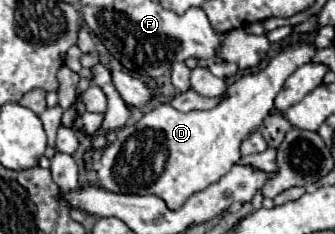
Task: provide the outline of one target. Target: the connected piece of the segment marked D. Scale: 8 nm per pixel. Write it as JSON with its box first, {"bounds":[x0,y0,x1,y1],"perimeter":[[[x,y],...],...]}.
{"bounds":[98,43,314,209],"perimeter":[[[292,43],[280,49],[264,69],[234,79],[220,103],[210,111],[180,113],[170,105],[160,105],[134,125],[122,127],[116,133],[116,141],[102,149],[98,163],[100,185],[114,193],[156,195],[164,199],[170,209],[180,209],[190,195],[216,183],[238,163],[242,157],[240,143],[260,129],[286,79],[298,67],[312,61],[314,55],[314,43]]]}

